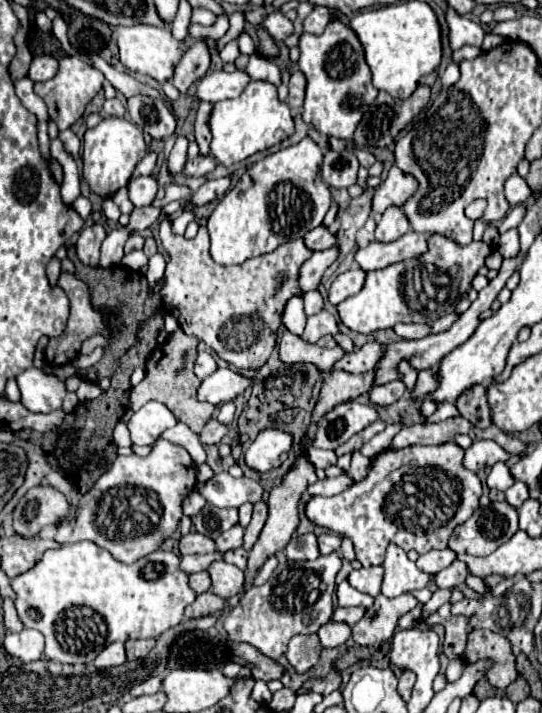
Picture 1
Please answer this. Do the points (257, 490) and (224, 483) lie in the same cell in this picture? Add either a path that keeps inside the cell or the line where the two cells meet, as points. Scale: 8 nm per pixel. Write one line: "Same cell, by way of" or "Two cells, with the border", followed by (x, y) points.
Same cell, by way of (240, 489)

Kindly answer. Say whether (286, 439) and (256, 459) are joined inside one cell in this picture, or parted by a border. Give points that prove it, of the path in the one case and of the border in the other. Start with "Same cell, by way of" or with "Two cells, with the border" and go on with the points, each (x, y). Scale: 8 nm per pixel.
Same cell, by way of (271, 450)

